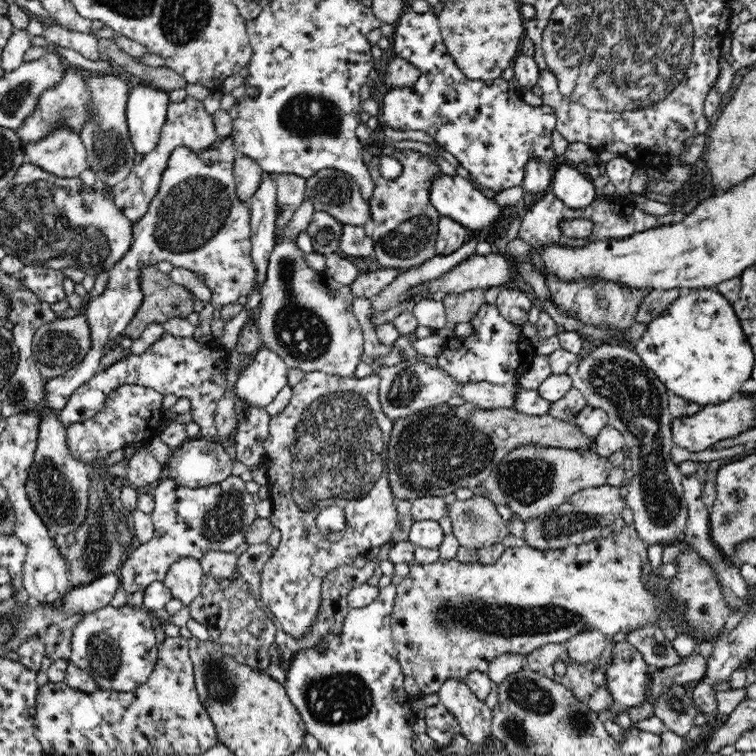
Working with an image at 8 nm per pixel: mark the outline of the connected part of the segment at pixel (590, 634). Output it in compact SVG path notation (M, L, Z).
M590 628L578 634L571 636L566 642L565 647L568 649L569 656L572 660L587 664L598 660L602 650L606 648L607 635L602 634L597 628Z

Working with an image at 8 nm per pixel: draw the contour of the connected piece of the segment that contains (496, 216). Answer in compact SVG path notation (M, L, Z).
M442 173L437 175L431 183L428 198L430 204L436 208L441 216L456 219L456 222L459 222L462 226L484 236L491 226L500 222L500 218L502 218L502 207L498 203L486 198L482 194L481 188L474 187L468 179L457 174L455 176Z

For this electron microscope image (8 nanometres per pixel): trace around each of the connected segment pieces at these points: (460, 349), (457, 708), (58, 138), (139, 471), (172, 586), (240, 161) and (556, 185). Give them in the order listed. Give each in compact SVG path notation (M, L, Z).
M484 303L470 320L473 332L469 336L454 337L437 356L437 364L456 383L464 385L488 382L496 386L519 386L521 377L537 355L534 346L521 331L521 325L508 322L495 304Z
M454 678L445 680L437 694L439 702L460 723L461 734L469 740L468 752L482 752L482 748L492 735L493 721L493 714L485 701L476 697L465 681Z
M60 127L35 143L25 144L30 163L59 178L75 178L89 168L82 137Z
M146 444L136 446L135 454L127 463L126 483L136 486L148 486L156 484L162 474L162 464L156 461L156 458L150 453Z
M180 558L168 569L163 583L170 589L172 597L182 601L183 606L200 594L202 584L202 567L196 558Z
M239 154L233 162L233 174L236 180L236 194L242 201L252 198L256 188L262 183L263 170L249 156Z
M562 160L556 165L551 180L552 192L568 208L586 208L596 198L593 182L585 170L568 161Z

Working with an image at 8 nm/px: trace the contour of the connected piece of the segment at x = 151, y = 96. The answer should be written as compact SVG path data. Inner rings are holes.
M152 84L136 85L129 92L126 124L136 153L144 156L156 148L162 125L166 122L168 102L166 91L155 89Z

